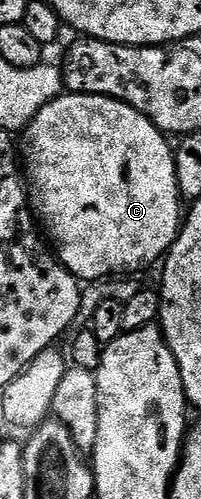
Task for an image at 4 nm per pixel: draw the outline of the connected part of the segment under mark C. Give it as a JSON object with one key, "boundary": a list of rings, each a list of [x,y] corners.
{"boundary":[[[64,92],[49,104],[45,104],[41,112],[37,112],[35,119],[22,131],[21,137],[23,137],[23,142],[21,138],[21,154],[25,159],[25,178],[29,183],[29,197],[33,213],[41,223],[46,237],[53,243],[59,261],[75,278],[87,283],[99,282],[110,274],[127,274],[130,270],[141,269],[143,265],[151,266],[155,261],[158,263],[171,249],[185,218],[185,206],[183,210],[184,203],[179,193],[179,177],[175,171],[175,150],[167,143],[170,142],[168,135],[158,130],[144,114],[137,112],[129,104],[109,100],[100,94]]]}

